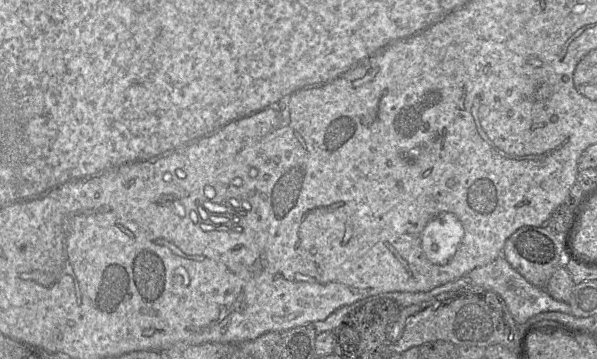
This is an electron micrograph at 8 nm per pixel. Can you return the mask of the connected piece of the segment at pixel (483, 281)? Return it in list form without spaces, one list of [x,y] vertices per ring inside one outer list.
[[[499,256],[487,265],[477,267],[460,278],[435,287],[424,292],[386,292],[374,296],[387,297],[396,301],[402,307],[419,304],[428,301],[436,295],[457,289],[479,289],[479,291],[491,291],[498,294],[505,302],[511,316],[518,326],[524,326],[527,321],[541,312],[560,311],[571,313],[571,307],[567,302],[553,299],[545,288],[539,288],[528,282],[521,276],[503,257]]]

